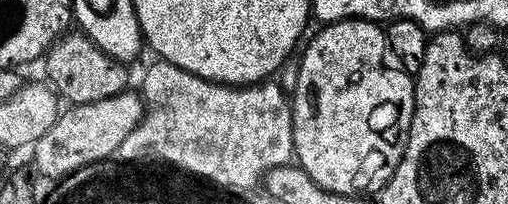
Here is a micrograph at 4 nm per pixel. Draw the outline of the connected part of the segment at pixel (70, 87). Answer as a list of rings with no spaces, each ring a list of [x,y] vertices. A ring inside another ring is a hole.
[[[66,33],[45,52],[45,75],[48,86],[57,92],[66,104],[76,105],[103,101],[107,97],[115,97],[120,91],[126,90],[129,83],[129,67],[118,59],[112,59],[95,41],[80,33]]]

